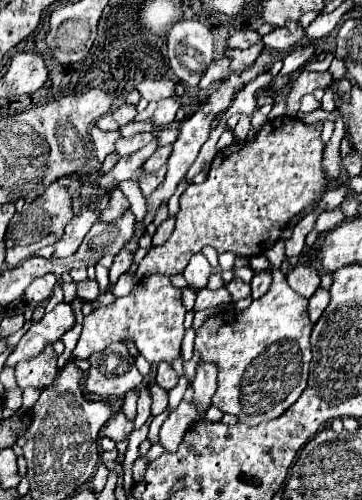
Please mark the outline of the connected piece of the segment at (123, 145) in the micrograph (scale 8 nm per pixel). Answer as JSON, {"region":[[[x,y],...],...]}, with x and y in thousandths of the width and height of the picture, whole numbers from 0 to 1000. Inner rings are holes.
{"region":[[[403,264],[403,268],[381,268],[381,272],[370,272],[370,276],[331,276],[331,280],[320,284],[320,304],[326,304],[326,312],[370,308],[376,300],[398,296],[420,276],[425,276],[425,272],[409,268],[409,264]]]}

